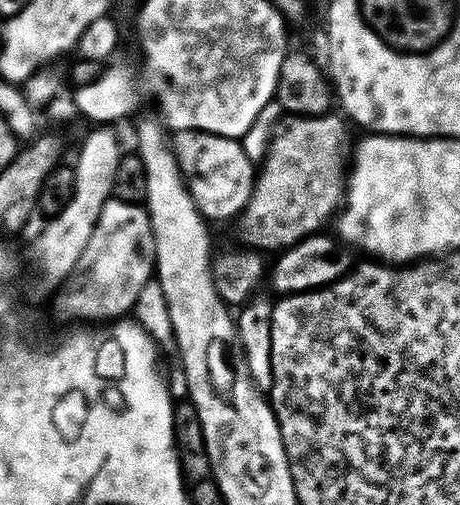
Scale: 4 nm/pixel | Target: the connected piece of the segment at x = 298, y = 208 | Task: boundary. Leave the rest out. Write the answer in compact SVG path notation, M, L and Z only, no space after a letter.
M336 112L320 116L292 114L279 124L279 132L273 136L262 168L260 164L255 175L249 202L236 222L245 247L262 252L291 247L323 229L320 227L342 206L348 164L342 150L345 119L339 116Z

